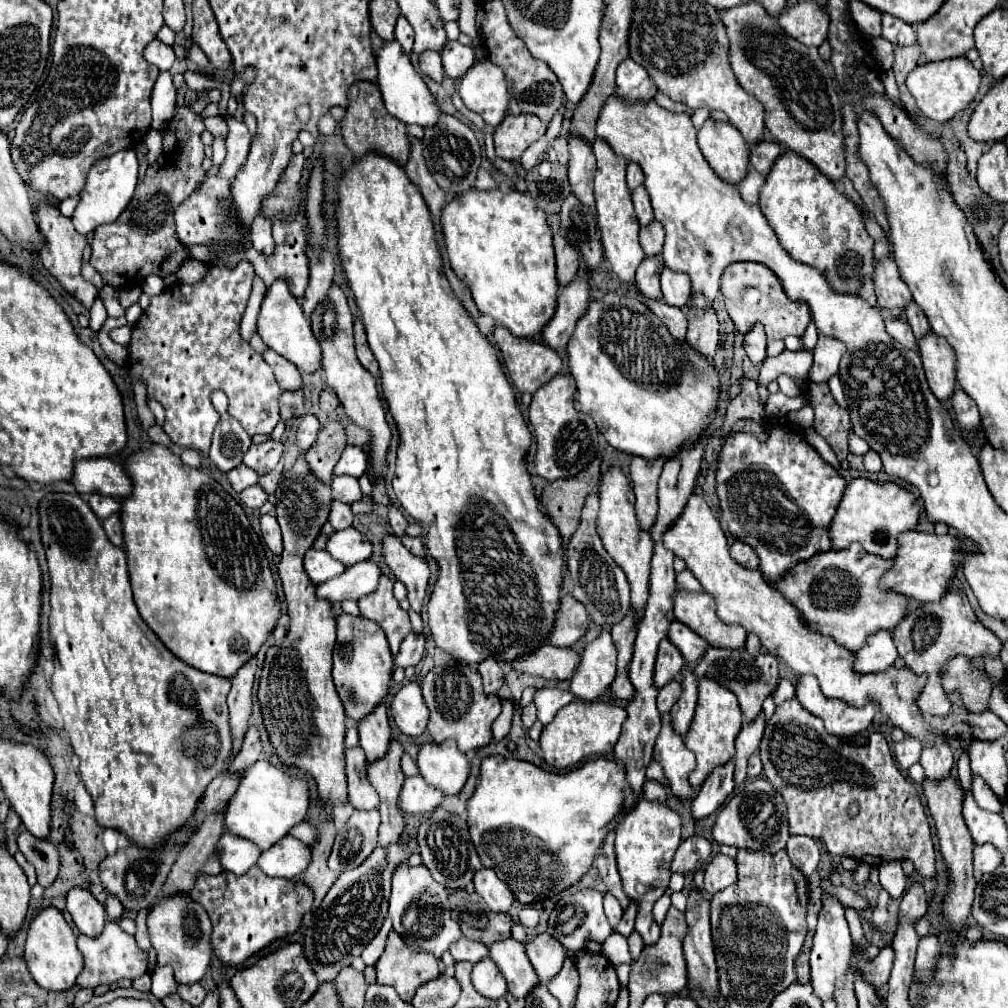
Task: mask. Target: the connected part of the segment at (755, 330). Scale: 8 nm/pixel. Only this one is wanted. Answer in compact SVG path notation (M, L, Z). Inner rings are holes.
M756 323L748 335L744 335L744 349L746 349L746 355L750 357L752 363L762 363L766 359L766 333L764 333L764 327L762 323Z

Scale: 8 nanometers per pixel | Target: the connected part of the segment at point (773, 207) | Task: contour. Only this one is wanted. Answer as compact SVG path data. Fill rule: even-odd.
M784 151L766 175L758 205L790 257L820 269L834 291L856 293L864 277L872 277L874 241L866 233L860 209L826 175L812 167L808 159L802 159L794 151Z

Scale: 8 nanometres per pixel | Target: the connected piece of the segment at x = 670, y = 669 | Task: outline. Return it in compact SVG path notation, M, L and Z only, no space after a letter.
M668 637L660 641L658 657L656 657L656 669L654 669L654 683L656 687L664 687L668 681L674 679L676 673L680 673L684 667L684 657Z

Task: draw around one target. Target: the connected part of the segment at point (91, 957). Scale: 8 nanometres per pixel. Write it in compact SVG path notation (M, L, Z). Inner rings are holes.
M108 921L104 927L104 933L100 937L86 937L80 935L78 937L78 949L84 955L84 969L78 977L78 987L88 987L88 989L96 989L98 985L110 985L112 981L120 981L120 979L136 979L142 977L148 969L148 953L142 951L134 937L130 937L128 933L124 933L120 929L118 923Z

